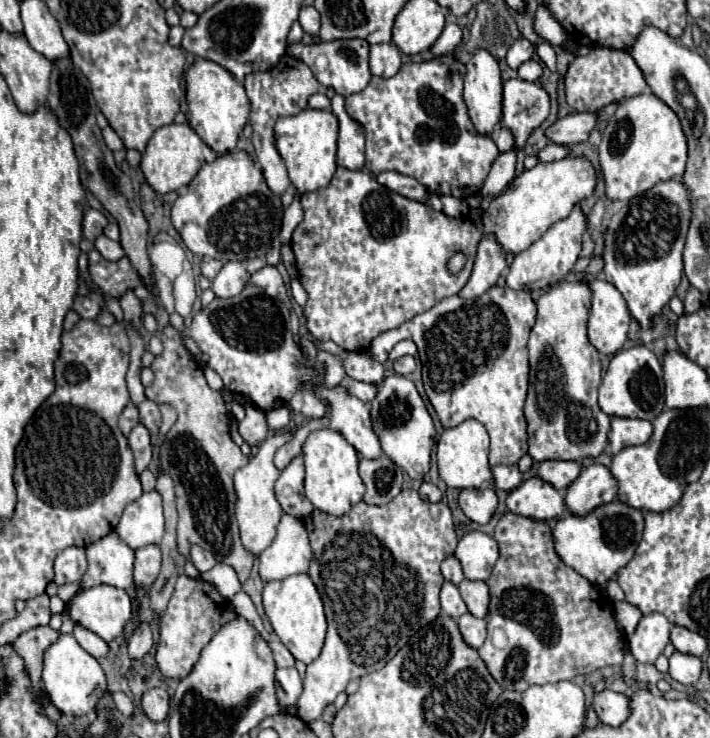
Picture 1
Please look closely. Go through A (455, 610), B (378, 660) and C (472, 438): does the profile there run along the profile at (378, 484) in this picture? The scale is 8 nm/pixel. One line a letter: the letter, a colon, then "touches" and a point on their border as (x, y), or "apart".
A: apart
B: touches (382, 504)
C: apart

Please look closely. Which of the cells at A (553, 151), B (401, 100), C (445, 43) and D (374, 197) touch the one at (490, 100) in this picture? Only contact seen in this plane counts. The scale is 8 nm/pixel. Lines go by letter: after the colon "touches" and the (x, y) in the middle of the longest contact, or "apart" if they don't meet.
A: apart
B: touches (467, 106)
C: apart
D: apart

